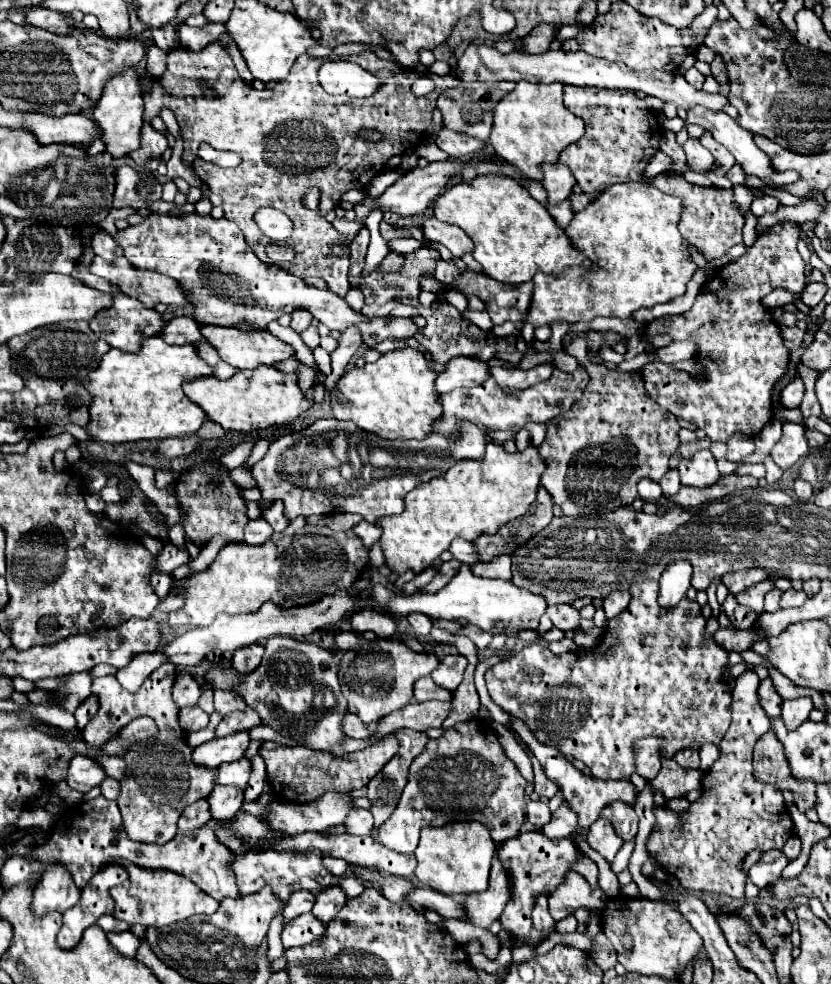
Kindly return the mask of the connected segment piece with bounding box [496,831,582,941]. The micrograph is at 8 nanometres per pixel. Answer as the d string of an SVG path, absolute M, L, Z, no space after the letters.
M528 831L520 833L516 839L508 839L508 843L498 845L496 857L500 859L500 863L504 863L508 875L512 875L512 899L506 903L506 909L502 911L498 921L504 931L524 941L532 931L530 915L534 911L538 895L548 893L552 887L558 887L566 879L566 873L572 871L572 865L582 857L582 851L570 837L548 839L546 835L542 835L542 831Z

